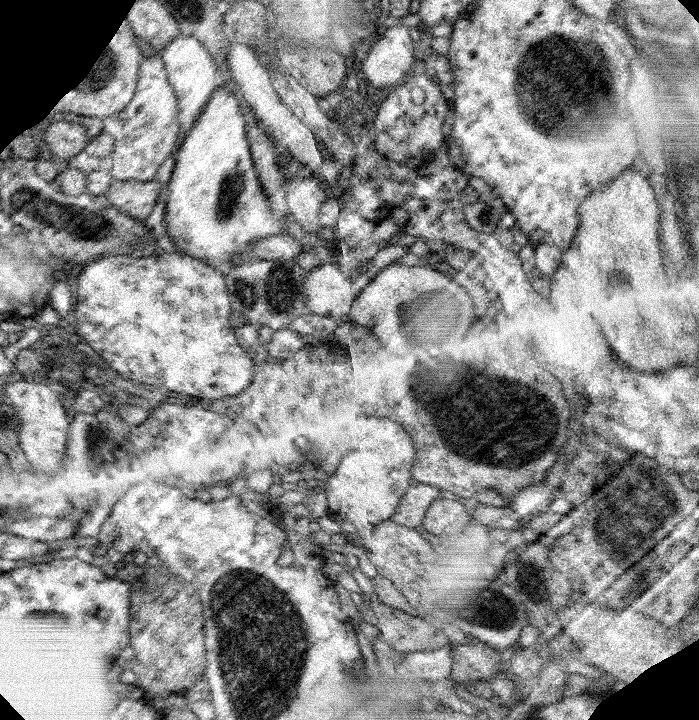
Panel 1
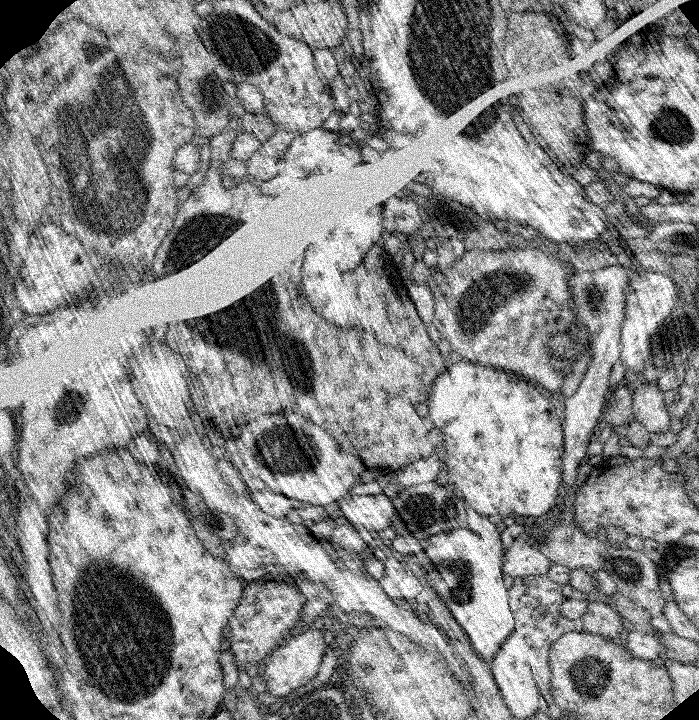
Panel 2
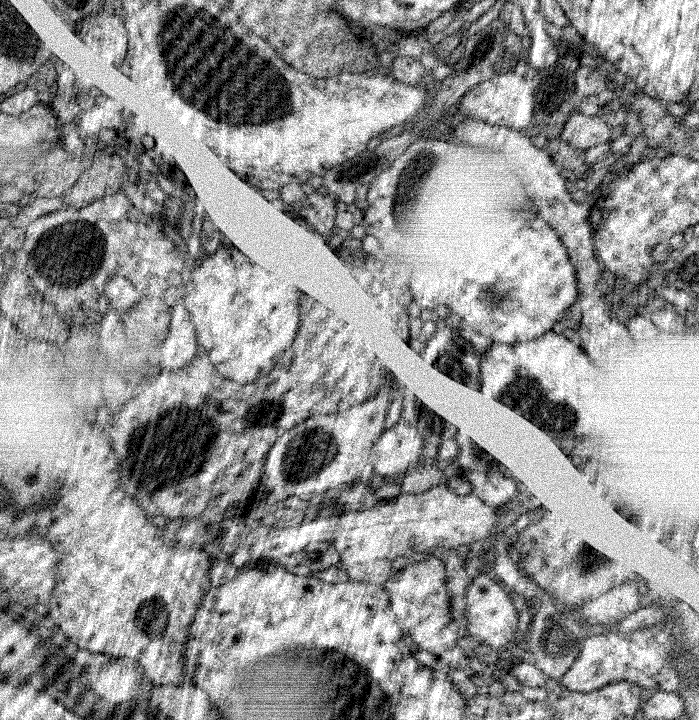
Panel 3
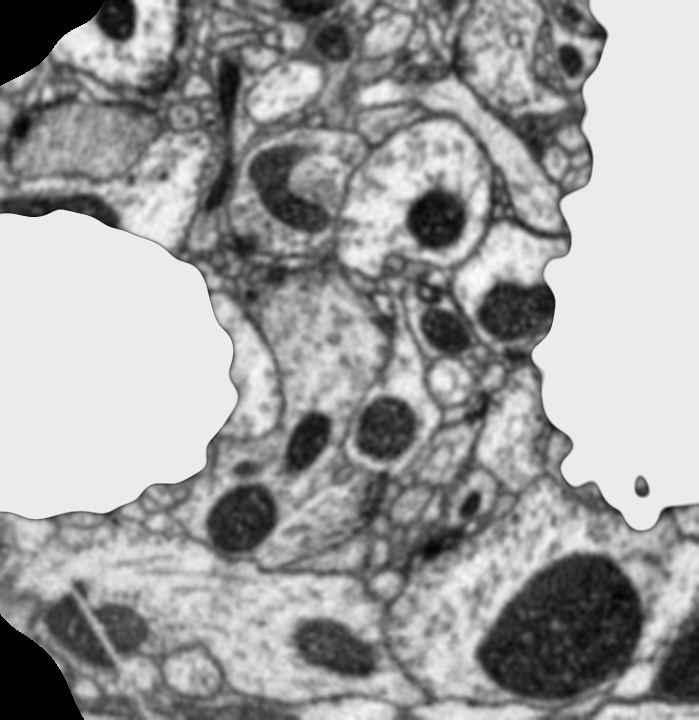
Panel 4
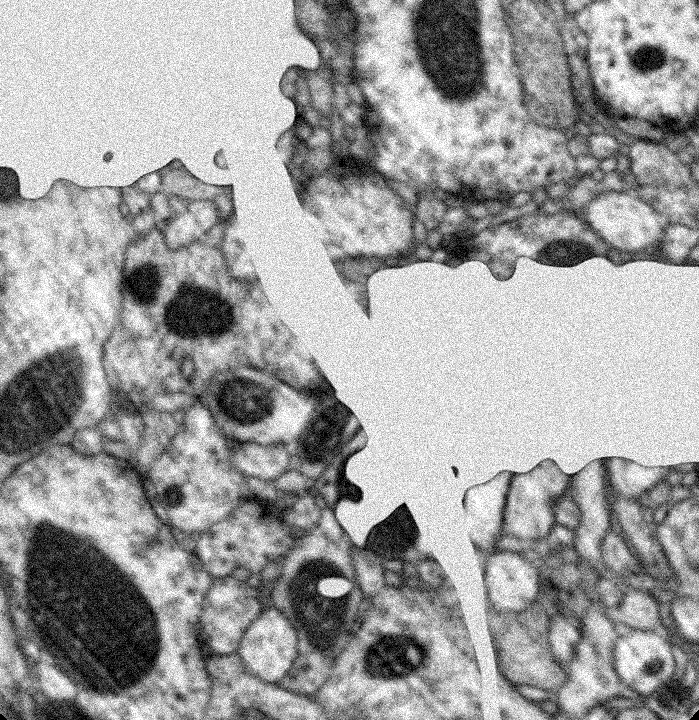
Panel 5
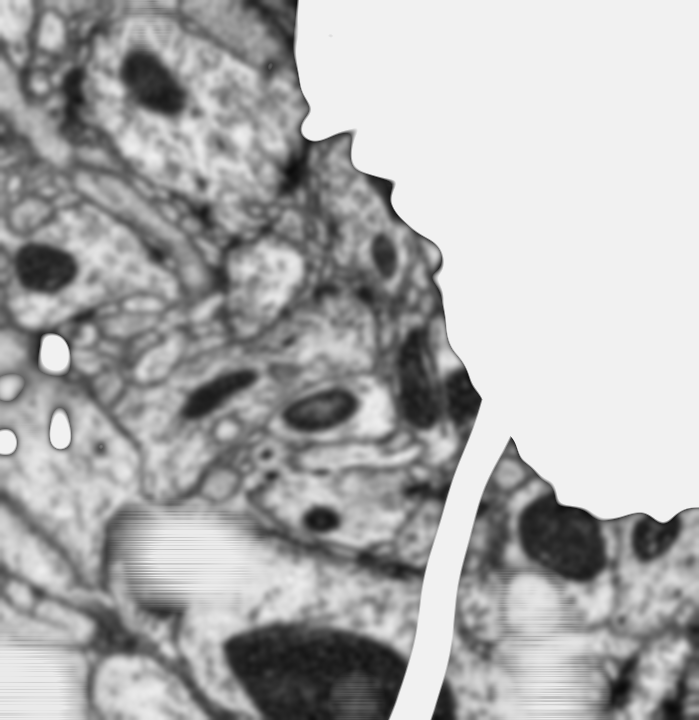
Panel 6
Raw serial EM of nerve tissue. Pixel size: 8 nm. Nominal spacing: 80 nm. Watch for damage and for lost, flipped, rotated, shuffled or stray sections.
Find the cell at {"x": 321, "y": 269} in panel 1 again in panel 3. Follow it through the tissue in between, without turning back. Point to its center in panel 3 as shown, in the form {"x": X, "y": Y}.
{"x": 398, "y": 450}

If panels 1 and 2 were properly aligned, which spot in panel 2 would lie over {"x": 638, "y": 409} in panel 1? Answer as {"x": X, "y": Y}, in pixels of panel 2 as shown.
{"x": 94, "y": 289}

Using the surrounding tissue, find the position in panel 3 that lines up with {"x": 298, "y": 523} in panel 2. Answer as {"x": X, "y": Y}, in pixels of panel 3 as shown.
{"x": 367, "y": 501}

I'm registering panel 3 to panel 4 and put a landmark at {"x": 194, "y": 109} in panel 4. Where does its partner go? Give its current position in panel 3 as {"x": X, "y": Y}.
{"x": 422, "y": 70}

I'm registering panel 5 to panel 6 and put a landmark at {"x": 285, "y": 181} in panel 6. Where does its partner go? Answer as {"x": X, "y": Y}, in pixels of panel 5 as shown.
{"x": 467, "y": 191}

